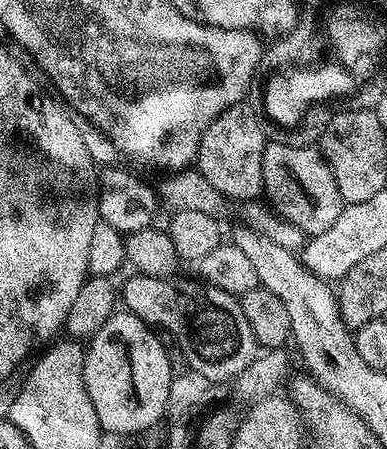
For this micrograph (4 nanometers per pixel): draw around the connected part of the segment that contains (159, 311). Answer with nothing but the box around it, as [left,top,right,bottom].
[119,273,259,383]

